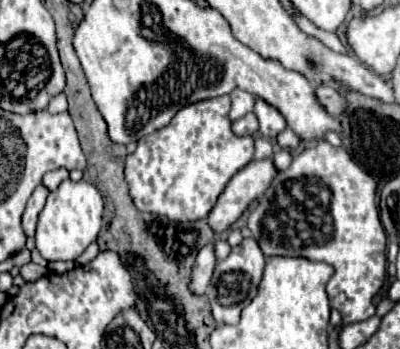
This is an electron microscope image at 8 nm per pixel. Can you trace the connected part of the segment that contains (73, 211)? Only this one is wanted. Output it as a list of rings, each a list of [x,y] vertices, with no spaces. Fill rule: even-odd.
[[[65,179],[55,191],[49,193],[45,209],[37,223],[37,249],[47,261],[75,261],[99,235],[103,219],[103,199],[95,185],[87,181]]]

